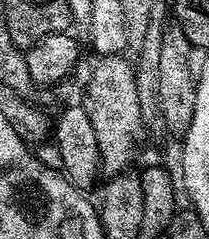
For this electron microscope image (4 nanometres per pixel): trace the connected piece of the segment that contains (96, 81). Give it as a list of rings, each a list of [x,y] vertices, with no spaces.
[[[121,55],[103,56],[97,62],[98,65],[90,72],[90,81],[86,84],[86,101],[84,107],[88,114],[88,119],[92,122],[92,130],[96,130],[96,146],[100,146],[100,162],[102,172],[107,177],[119,176],[131,167],[130,164],[138,156],[138,151],[142,148],[142,136],[147,135],[145,124],[142,122],[140,114],[140,98],[136,94],[136,78],[134,77],[136,68]]]

